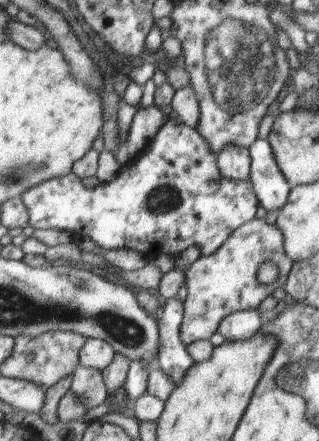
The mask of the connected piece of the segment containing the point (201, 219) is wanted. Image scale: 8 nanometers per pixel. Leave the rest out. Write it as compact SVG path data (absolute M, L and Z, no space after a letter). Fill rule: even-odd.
M174 119L163 123L138 158L122 168L114 180L87 189L70 171L67 175L27 188L20 200L27 207L27 215L30 217L27 224L33 229L68 230L72 238L88 237L106 250L125 248L135 250L147 258L157 253L174 258L188 247L198 247L201 256L211 255L228 240L232 232L253 219L258 205L249 176L237 181L222 177L218 172L216 156L200 133ZM217 179L218 189L213 191L207 184L209 180Z

